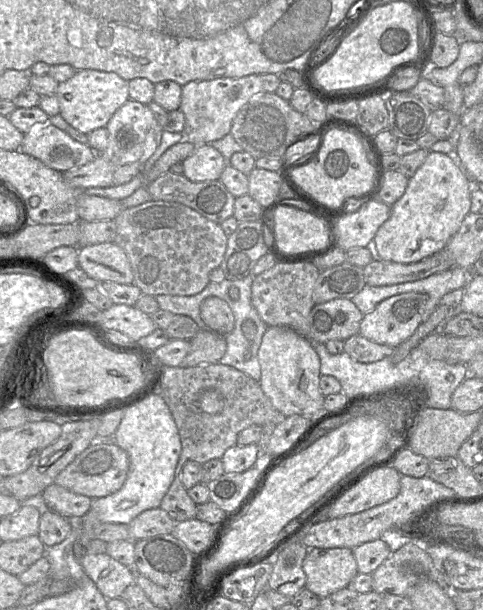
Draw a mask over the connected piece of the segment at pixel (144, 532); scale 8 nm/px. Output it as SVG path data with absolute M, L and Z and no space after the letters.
M161 508L140 513L128 525L131 540L138 541L162 534L171 534L175 521Z

